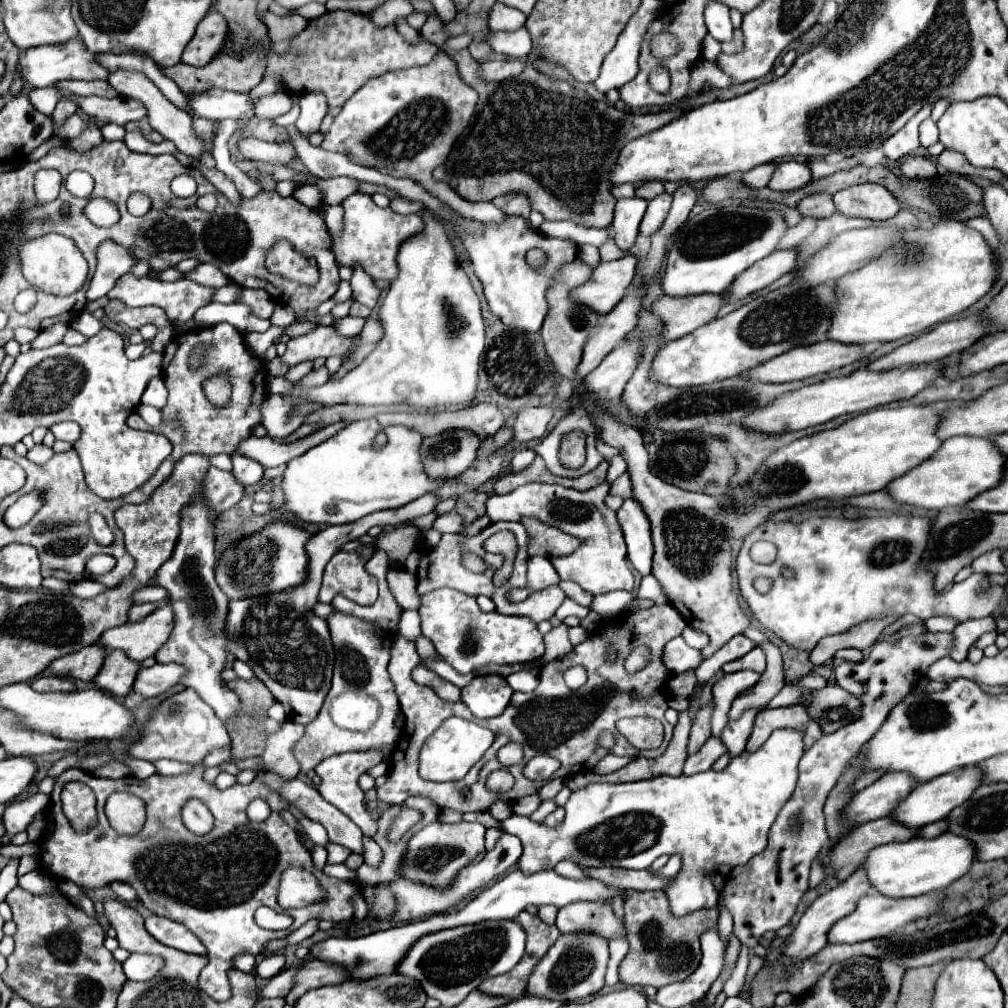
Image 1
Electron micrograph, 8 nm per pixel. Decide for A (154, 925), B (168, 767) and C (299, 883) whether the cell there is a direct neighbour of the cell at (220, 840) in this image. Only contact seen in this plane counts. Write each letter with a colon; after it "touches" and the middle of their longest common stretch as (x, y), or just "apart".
A: touches (186, 928)
B: touches (174, 774)
C: touches (308, 903)

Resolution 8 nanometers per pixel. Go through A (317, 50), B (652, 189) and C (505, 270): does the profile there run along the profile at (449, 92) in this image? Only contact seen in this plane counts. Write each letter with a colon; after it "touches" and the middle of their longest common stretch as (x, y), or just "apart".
A: touches (383, 74)
B: apart
C: touches (496, 223)

